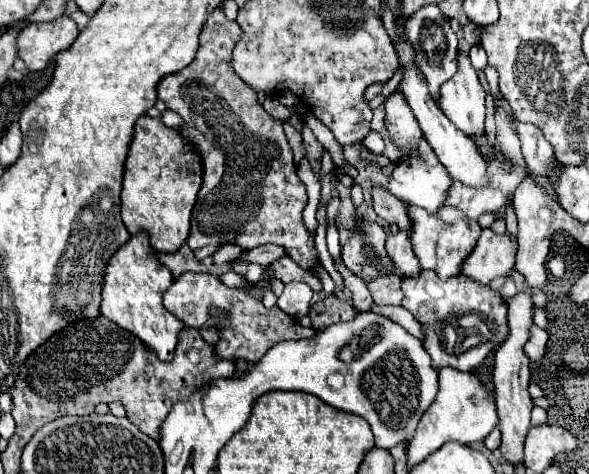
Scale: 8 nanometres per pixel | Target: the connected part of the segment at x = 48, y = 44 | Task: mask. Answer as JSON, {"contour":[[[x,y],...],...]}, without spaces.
{"contour":[[[59,16],[59,18],[51,20],[51,22],[35,22],[35,24],[29,24],[29,26],[25,26],[21,30],[21,34],[17,38],[19,40],[19,58],[25,62],[27,70],[41,72],[41,70],[45,70],[45,66],[49,64],[49,60],[57,52],[67,50],[73,44],[73,40],[77,38],[77,34],[79,34],[79,28],[77,28],[77,24],[69,16]]]}

